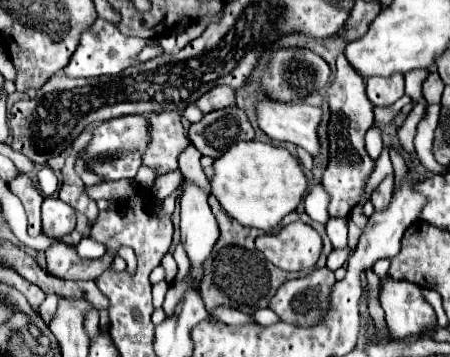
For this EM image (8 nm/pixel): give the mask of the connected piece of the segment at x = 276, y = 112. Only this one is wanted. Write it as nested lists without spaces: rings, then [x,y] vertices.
[[[261,99],[255,105],[259,129],[271,139],[287,141],[303,147],[307,153],[319,153],[317,125],[321,121],[321,109],[311,107],[303,101],[281,103],[275,99]]]

